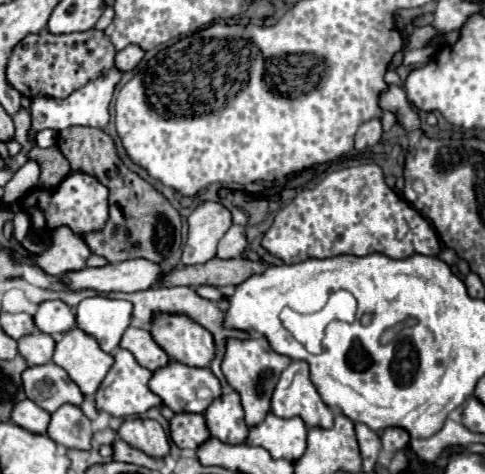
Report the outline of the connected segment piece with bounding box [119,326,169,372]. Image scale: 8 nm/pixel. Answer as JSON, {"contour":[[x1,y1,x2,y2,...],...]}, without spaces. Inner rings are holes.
{"contour":[[129,326,125,330,119,346,129,350,135,356,135,360,141,366,149,368,151,372,167,366,167,362,169,362,167,352,161,350,161,346,157,346,157,342,153,340,153,336,151,336,151,332,147,328,133,328,133,326]]}

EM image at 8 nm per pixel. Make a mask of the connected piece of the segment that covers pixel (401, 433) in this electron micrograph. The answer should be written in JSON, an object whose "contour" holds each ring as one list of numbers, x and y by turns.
{"contour":[[389,428,389,430,383,430,381,434,381,442,383,442,383,450,389,452,389,454,395,454,397,450,403,450,409,446,409,434,401,428]]}

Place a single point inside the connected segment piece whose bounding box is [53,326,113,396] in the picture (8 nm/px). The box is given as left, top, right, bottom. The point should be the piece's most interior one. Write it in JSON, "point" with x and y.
{"point":[78,354]}

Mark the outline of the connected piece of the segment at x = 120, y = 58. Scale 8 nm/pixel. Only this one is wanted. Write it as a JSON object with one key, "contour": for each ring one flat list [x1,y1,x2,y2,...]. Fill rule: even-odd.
{"contour":[[127,46,125,50,121,50,121,52,117,52,117,56,115,56,115,66,121,70,121,72,127,72,127,70,133,70,139,62,141,62,141,58,145,56,145,52,139,48,139,46]]}

